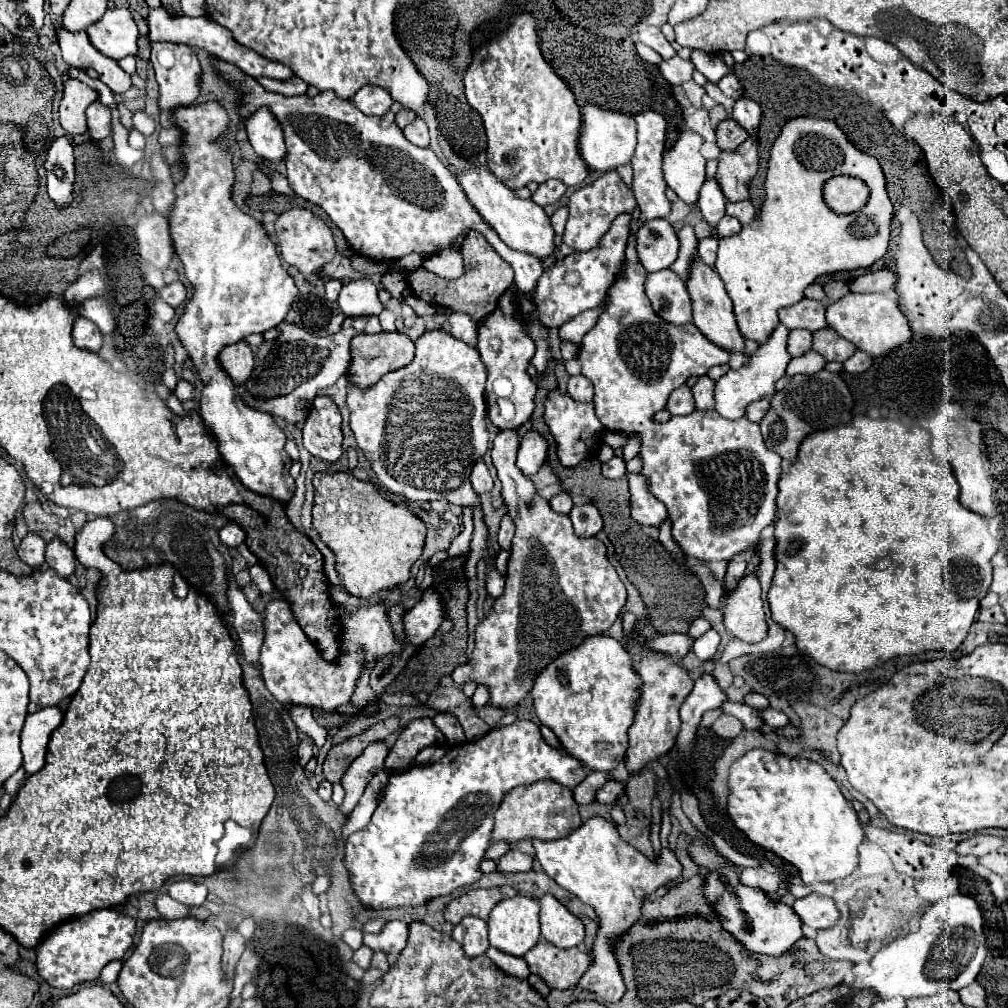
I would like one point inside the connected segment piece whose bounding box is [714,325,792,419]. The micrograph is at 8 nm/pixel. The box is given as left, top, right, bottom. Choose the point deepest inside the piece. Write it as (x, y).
(737, 388)

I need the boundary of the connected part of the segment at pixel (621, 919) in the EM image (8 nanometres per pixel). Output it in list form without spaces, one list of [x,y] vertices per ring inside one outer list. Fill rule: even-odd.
[[[670,805],[662,813],[660,840],[662,849],[660,861],[648,861],[640,851],[622,841],[616,825],[604,817],[590,817],[574,833],[556,841],[532,839],[534,855],[540,861],[546,875],[558,885],[572,891],[582,903],[594,907],[600,917],[600,933],[594,945],[594,963],[582,975],[578,987],[594,991],[604,1001],[618,1001],[624,995],[624,983],[616,959],[612,957],[612,941],[622,935],[640,917],[640,905],[646,895],[654,893],[666,881],[674,881],[682,875],[680,861],[670,853],[668,834],[671,831]]]

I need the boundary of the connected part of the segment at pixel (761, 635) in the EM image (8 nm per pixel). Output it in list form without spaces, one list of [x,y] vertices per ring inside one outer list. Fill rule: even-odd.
[[[756,575],[742,577],[736,591],[722,599],[726,629],[748,643],[758,643],[768,637],[768,623],[760,599],[760,583]]]

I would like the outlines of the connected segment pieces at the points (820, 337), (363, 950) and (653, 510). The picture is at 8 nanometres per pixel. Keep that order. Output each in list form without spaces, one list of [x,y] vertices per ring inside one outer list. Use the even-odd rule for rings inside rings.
[[[824,327],[824,329],[814,333],[812,349],[818,351],[828,361],[846,361],[854,353],[856,347],[848,339],[840,337],[834,329]]]
[[[362,945],[358,951],[354,951],[354,957],[352,957],[352,961],[354,961],[358,967],[362,967],[362,969],[368,969],[372,955],[374,955],[374,953],[372,953],[372,949],[368,949],[366,945]]]
[[[628,473],[626,475],[630,485],[630,511],[632,517],[640,525],[660,527],[660,523],[668,517],[666,507],[650,493],[648,479],[642,473]]]

